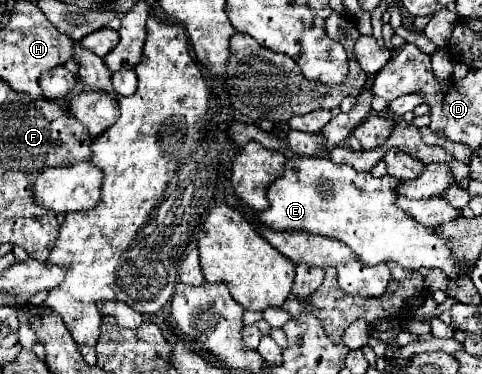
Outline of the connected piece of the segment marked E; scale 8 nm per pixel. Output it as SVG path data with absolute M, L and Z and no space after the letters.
M297 156L295 158L295 162L291 160L291 168L289 166L285 166L285 170L283 170L283 174L275 180L275 182L271 182L269 184L269 188L267 188L267 200L269 200L269 208L267 210L263 210L263 212L257 212L257 220L263 224L263 226L267 226L267 228L271 228L271 230L277 230L277 232L307 232L307 234L321 234L321 236L329 236L329 238L337 238L337 240L341 240L343 244L347 244L353 252L355 252L355 256L359 258L359 260L363 260L363 264L367 264L367 266L375 266L375 264L381 264L381 262L397 262L401 268L409 268L409 270L419 270L419 268L439 268L439 270L443 270L449 278L459 278L461 274L459 274L459 266L455 264L455 258L453 258L453 254L449 252L449 248L447 248L447 244L445 244L445 240L439 240L435 234L433 234L433 228L425 228L425 226L417 226L413 220L411 220L411 216L407 216L403 210L399 210L399 208L395 208L395 198L397 198L397 192L395 192L395 188L399 186L399 180L395 180L393 176L381 176L381 178L375 178L371 172L357 172L357 170L353 170L351 166L345 166L345 164L335 164L335 162L331 162L329 158L317 158L317 156Z

